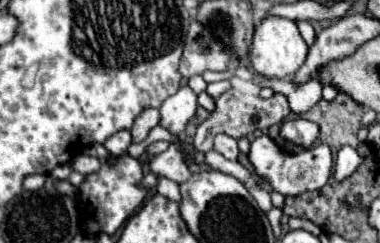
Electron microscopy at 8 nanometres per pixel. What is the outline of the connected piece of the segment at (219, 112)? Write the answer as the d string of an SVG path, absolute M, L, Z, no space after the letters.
M230 88L220 98L216 98L214 112L198 126L192 144L202 152L208 152L212 148L212 140L214 140L216 134L228 134L234 140L240 140L240 138L252 134L254 130L266 130L266 128L270 128L274 124L280 124L288 116L288 112L290 112L290 106L288 106L288 98L284 94L274 94L272 98L264 100L260 96L242 94L242 92L234 90L234 88Z

